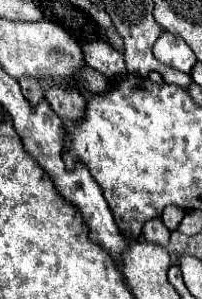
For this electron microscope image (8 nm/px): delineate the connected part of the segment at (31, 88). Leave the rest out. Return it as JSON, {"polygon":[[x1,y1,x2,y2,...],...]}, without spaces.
{"polygon":[[20,78,18,80,20,86,22,86,22,94,32,102,32,104,38,104,44,100,44,88,38,80,34,78]]}

